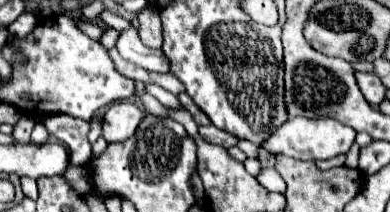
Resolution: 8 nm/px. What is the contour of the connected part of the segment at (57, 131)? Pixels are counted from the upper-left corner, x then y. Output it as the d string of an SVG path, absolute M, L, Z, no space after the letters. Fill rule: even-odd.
M52 114L50 118L46 118L46 130L70 150L72 166L84 166L92 158L92 146L88 142L88 122L66 114Z

